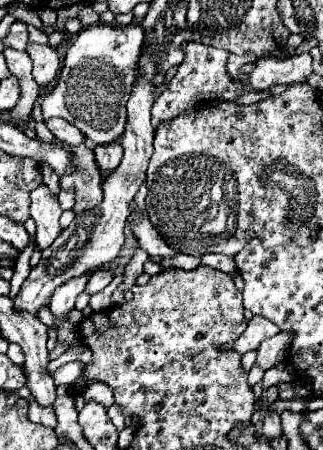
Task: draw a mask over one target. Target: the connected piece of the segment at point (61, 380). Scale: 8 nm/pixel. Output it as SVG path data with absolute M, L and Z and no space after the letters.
M68 362L68 364L60 366L56 372L52 372L52 376L56 380L56 386L60 386L60 384L72 386L72 384L76 384L76 380L82 378L82 372L84 372L82 362Z

